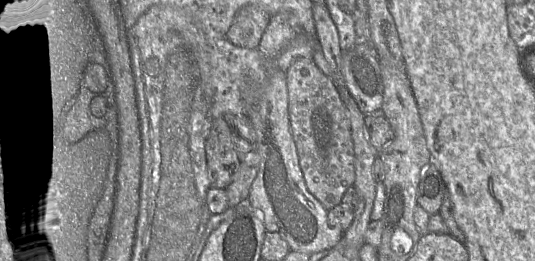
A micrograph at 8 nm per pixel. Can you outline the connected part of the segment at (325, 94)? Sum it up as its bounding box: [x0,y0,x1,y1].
[286,57,355,209]

